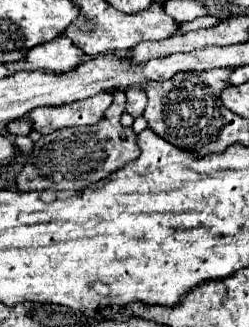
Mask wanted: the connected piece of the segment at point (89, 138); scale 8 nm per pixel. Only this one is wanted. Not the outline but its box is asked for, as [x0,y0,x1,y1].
[16,89,136,191]

